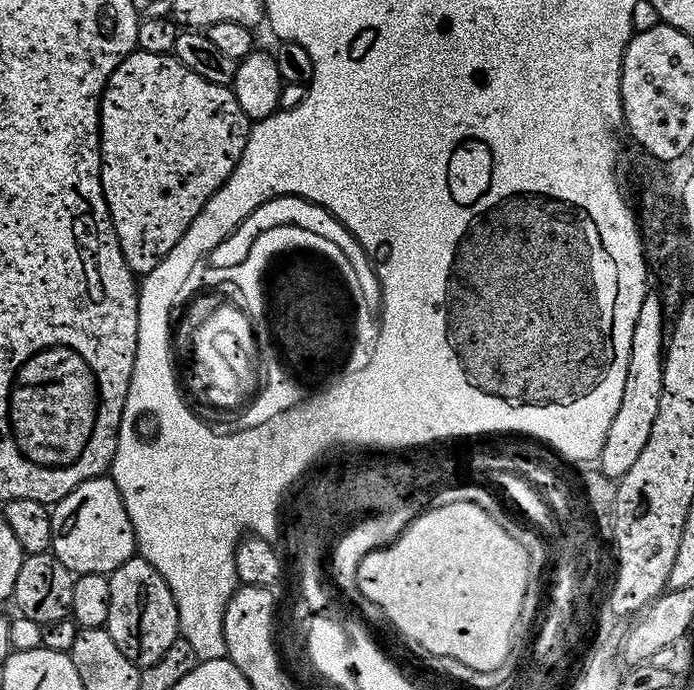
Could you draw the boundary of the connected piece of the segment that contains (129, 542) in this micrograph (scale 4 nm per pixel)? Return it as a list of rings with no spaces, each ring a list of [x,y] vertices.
[[[111,475],[95,476],[82,482],[66,498],[62,498],[51,509],[52,513],[52,546],[51,551],[76,576],[86,574],[110,574],[122,562],[126,562],[137,551],[134,526],[130,522],[130,514],[126,514],[126,506],[122,502],[122,494],[118,490]]]

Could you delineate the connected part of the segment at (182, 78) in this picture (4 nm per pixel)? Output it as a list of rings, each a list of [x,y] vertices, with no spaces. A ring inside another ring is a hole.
[[[131,52],[110,74],[100,96],[100,177],[102,194],[126,258],[126,266],[143,278],[174,250],[202,206],[226,182],[246,150],[250,121],[227,84],[206,82],[186,70],[176,57],[163,52]]]

